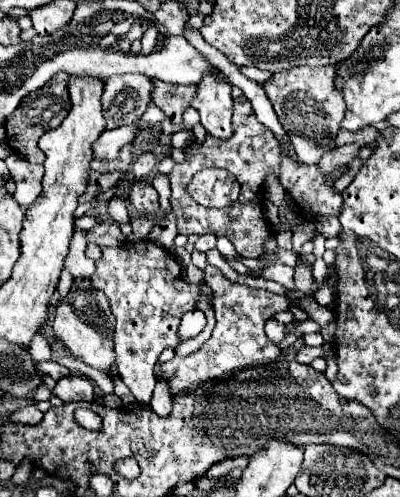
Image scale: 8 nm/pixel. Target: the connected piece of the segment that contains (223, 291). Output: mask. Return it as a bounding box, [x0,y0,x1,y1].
[155,265,289,395]

